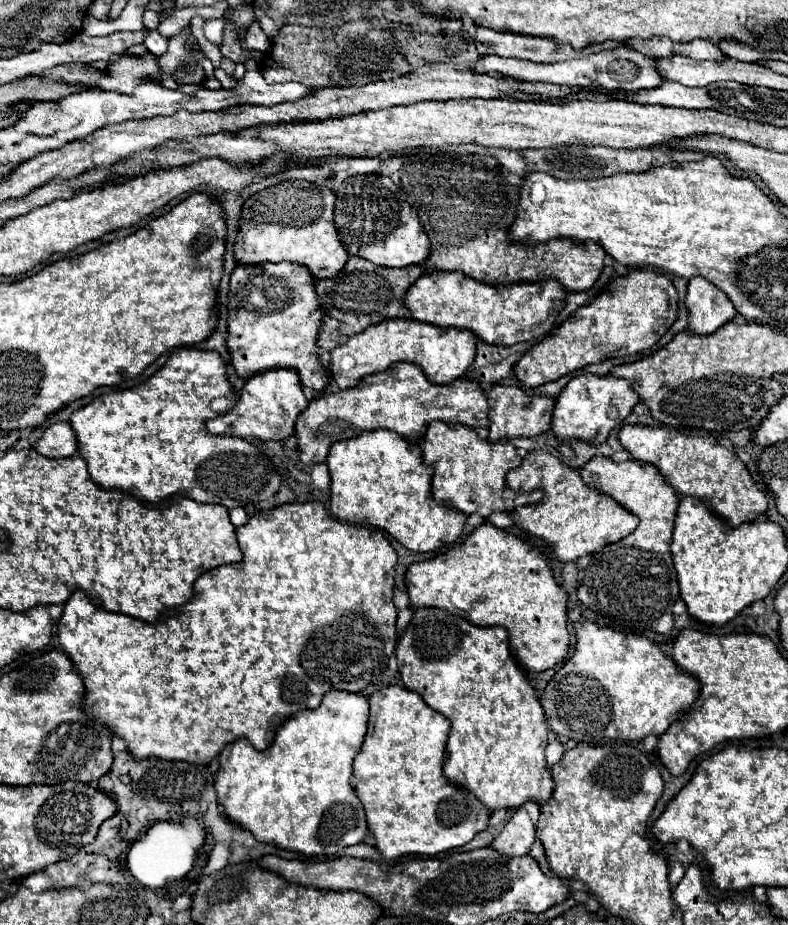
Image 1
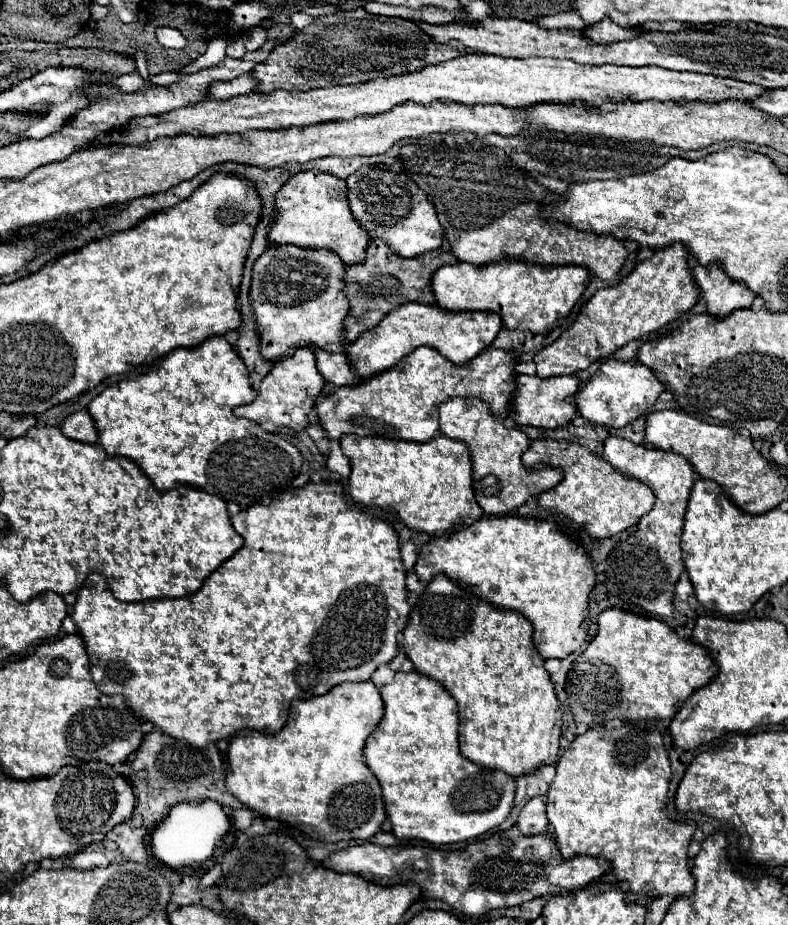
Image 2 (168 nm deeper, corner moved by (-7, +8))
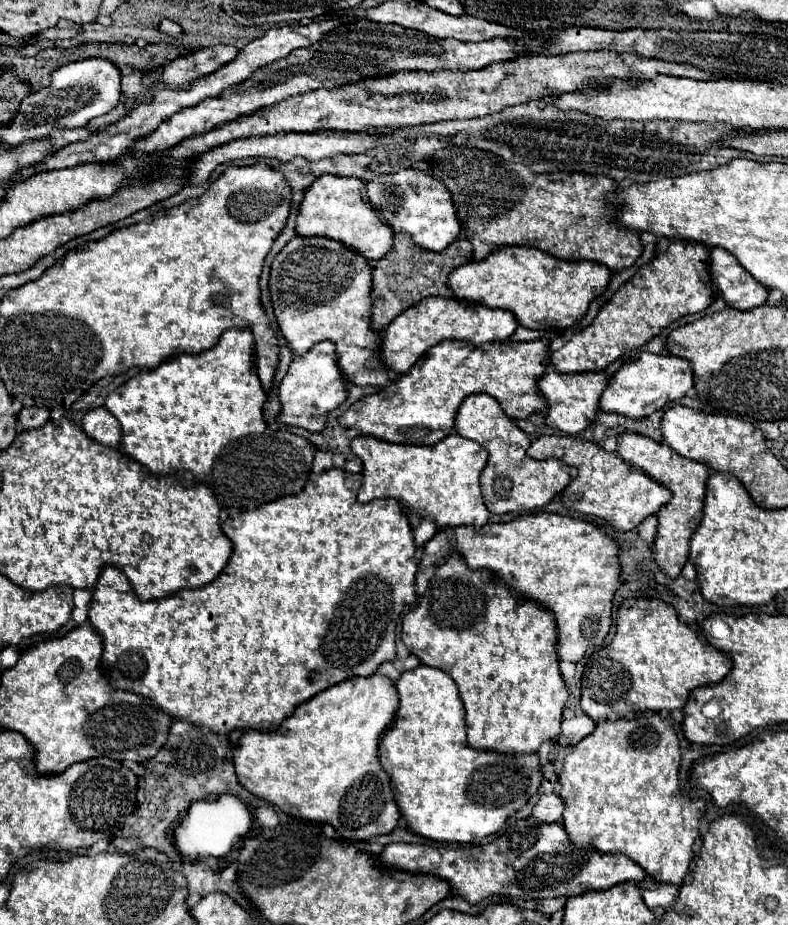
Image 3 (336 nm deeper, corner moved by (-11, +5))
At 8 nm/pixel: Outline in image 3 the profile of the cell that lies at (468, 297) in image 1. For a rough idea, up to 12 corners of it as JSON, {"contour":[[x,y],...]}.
{"contour":[[503,247],[457,267],[457,301],[525,329],[577,323],[611,271]]}

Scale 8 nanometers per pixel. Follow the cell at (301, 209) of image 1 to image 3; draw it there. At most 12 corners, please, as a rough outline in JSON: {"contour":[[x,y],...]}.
{"contour":[[321,175],[295,233],[341,241],[369,261],[393,243],[365,183]]}

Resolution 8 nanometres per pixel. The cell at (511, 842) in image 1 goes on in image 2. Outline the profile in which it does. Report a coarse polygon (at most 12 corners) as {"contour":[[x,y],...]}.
{"contour":[[531,798],[519,814],[523,834],[547,832],[547,810]]}

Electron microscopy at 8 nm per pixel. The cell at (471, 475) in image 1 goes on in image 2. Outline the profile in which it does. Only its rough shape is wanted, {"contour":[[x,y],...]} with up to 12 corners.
{"contour":[[453,398],[441,434],[471,450],[475,498],[495,516],[563,480],[526,468],[527,436],[487,402]]}

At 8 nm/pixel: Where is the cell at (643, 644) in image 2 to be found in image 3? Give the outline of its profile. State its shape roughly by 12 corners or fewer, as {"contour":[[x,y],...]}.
{"contour":[[661,601],[619,607],[585,663],[595,721],[683,709],[731,659]]}

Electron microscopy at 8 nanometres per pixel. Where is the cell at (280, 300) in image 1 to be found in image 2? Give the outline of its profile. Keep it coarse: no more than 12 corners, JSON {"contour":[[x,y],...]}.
{"contour":[[269,246],[253,266],[261,354],[313,346],[335,386],[345,356],[345,262]]}

